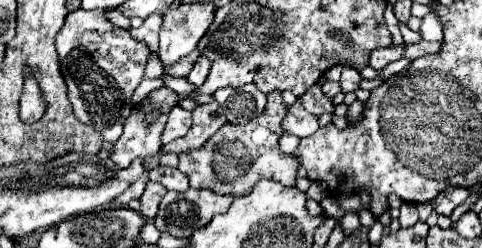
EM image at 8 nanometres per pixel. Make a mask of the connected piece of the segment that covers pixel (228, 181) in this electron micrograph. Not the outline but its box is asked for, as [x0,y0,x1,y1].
[179,92,299,196]

